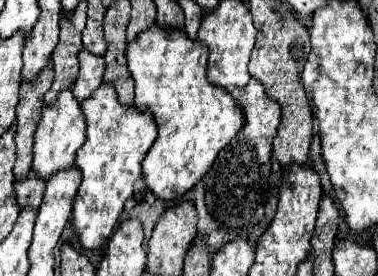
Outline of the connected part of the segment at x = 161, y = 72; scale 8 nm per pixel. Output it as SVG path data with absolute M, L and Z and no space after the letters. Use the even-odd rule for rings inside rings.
M160 26L148 28L146 32L142 32L142 36L138 36L138 40L134 40L134 44L128 44L126 60L136 84L134 106L142 112L150 112L158 126L158 138L154 140L142 162L144 182L148 190L164 202L182 198L204 178L204 174L214 164L218 152L226 144L230 144L230 140L242 130L242 110L228 92L218 92L218 88L214 88L206 80L206 48L190 40L182 30L162 30Z

